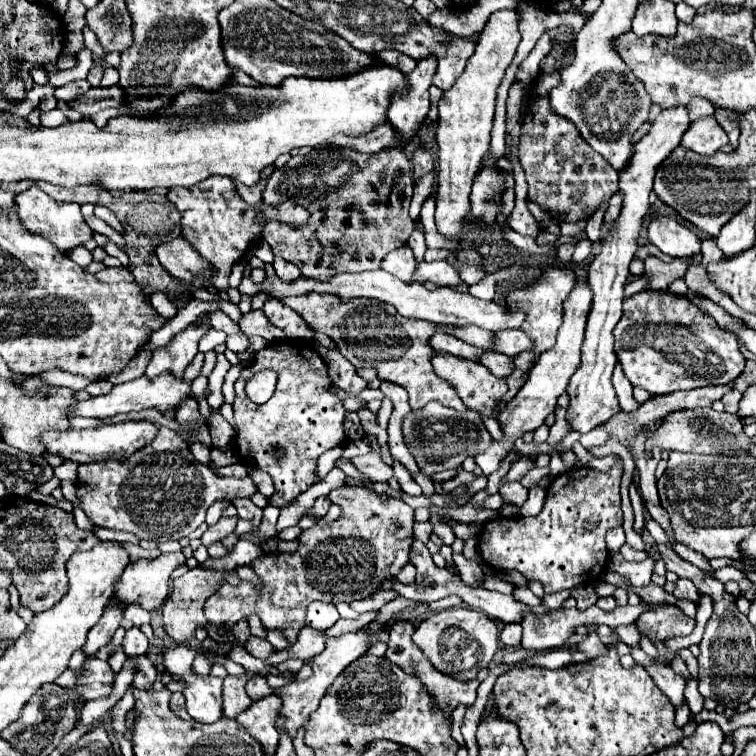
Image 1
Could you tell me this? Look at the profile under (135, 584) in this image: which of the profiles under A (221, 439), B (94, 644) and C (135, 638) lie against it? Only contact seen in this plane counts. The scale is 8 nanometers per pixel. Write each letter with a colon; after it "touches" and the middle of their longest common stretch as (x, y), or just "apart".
A: apart
B: touches (118, 603)
C: apart

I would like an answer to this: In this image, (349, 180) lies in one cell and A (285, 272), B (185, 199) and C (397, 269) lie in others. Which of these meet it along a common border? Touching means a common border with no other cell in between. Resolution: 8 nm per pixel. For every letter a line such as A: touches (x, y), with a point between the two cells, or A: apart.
A: touches (290, 262)
B: touches (282, 222)
C: touches (390, 252)

